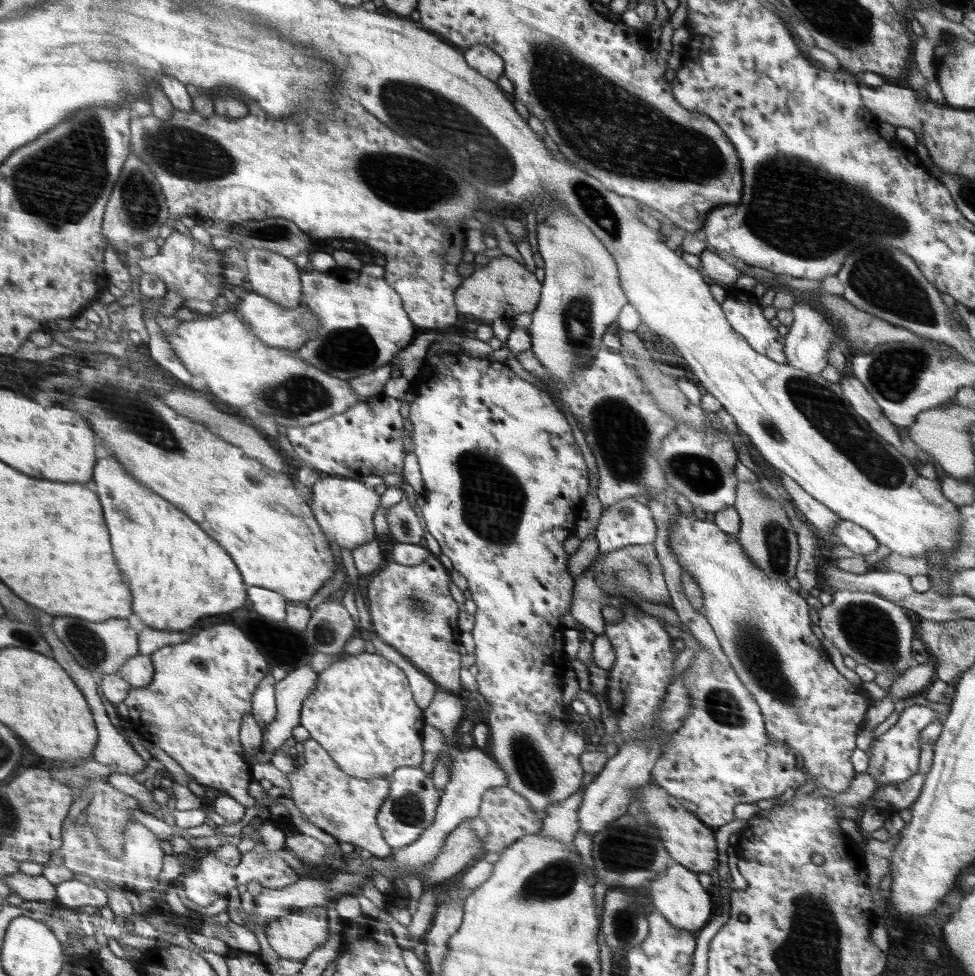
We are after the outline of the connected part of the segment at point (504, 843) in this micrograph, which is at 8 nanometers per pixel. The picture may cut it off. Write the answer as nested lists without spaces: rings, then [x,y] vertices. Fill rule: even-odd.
[[[508,786],[488,789],[483,795],[482,803],[478,808],[478,815],[489,826],[489,833],[482,838],[483,849],[487,853],[500,853],[500,850],[503,851],[519,838],[538,833],[543,825],[543,820],[537,817],[535,812],[529,807],[526,798],[522,798],[518,792],[510,790]]]

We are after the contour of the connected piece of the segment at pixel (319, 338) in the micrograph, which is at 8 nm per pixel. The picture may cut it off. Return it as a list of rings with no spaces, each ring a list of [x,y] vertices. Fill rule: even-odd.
[[[308,269],[301,278],[304,288],[302,303],[312,313],[317,314],[319,329],[313,339],[296,351],[300,353],[302,360],[309,361],[316,368],[328,372],[330,376],[349,382],[352,378],[371,374],[377,368],[387,366],[394,358],[394,354],[400,352],[404,346],[408,346],[410,340],[414,338],[414,326],[410,322],[409,314],[404,310],[401,296],[383,277],[374,278],[360,271],[342,270],[338,274],[328,274],[328,272],[314,272]]]

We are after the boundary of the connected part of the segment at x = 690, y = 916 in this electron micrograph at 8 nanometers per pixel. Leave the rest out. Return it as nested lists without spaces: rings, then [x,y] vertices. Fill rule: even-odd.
[[[675,862],[666,868],[665,875],[652,879],[647,885],[647,892],[652,905],[658,913],[662,913],[677,929],[694,932],[712,916],[712,898],[700,886],[700,880],[695,872]]]

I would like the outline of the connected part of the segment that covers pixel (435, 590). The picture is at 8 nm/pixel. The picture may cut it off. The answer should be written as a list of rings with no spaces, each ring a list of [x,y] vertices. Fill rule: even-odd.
[[[432,553],[429,558],[416,566],[398,563],[386,564],[371,575],[367,589],[369,598],[367,610],[371,616],[372,628],[386,644],[390,644],[409,659],[418,670],[428,675],[435,685],[456,693],[456,690],[462,690],[460,676],[458,676],[460,674],[460,654],[458,654],[460,640],[458,610],[460,610],[460,606],[452,600],[448,586],[450,586],[448,572],[444,570],[444,566]]]

